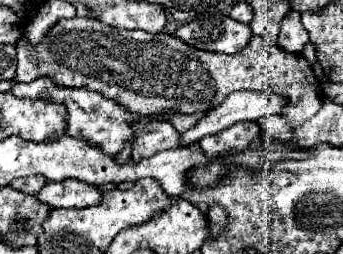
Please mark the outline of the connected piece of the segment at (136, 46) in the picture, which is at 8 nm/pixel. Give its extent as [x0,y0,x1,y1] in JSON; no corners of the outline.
[16,18,322,128]

